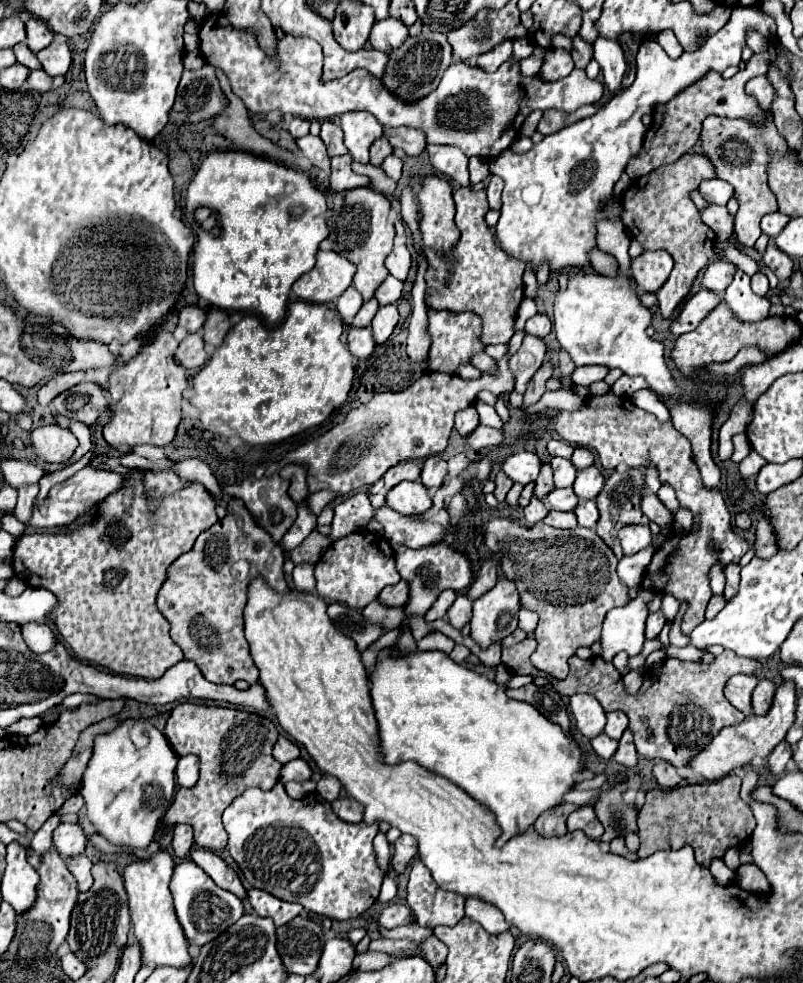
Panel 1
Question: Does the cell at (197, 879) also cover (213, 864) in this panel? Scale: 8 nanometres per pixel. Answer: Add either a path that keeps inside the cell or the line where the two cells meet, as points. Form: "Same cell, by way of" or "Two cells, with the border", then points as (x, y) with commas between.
Two cells, with the border (192, 860), (210, 875), (218, 887), (231, 891), (242, 900)

